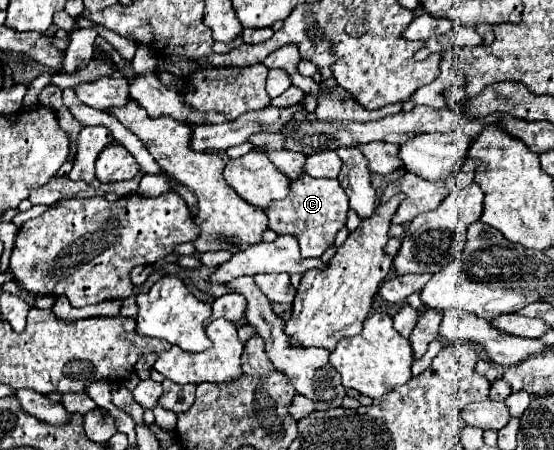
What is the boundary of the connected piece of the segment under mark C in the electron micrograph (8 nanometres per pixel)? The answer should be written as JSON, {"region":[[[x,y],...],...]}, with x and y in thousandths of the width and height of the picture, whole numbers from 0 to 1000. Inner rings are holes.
{"region":[[[545,389],[523,402],[523,429],[516,442],[491,447],[480,464],[484,500],[500,522],[531,522],[538,531],[547,573],[578,573],[603,540],[608,516],[625,500],[628,442],[610,398],[567,398]]]}

